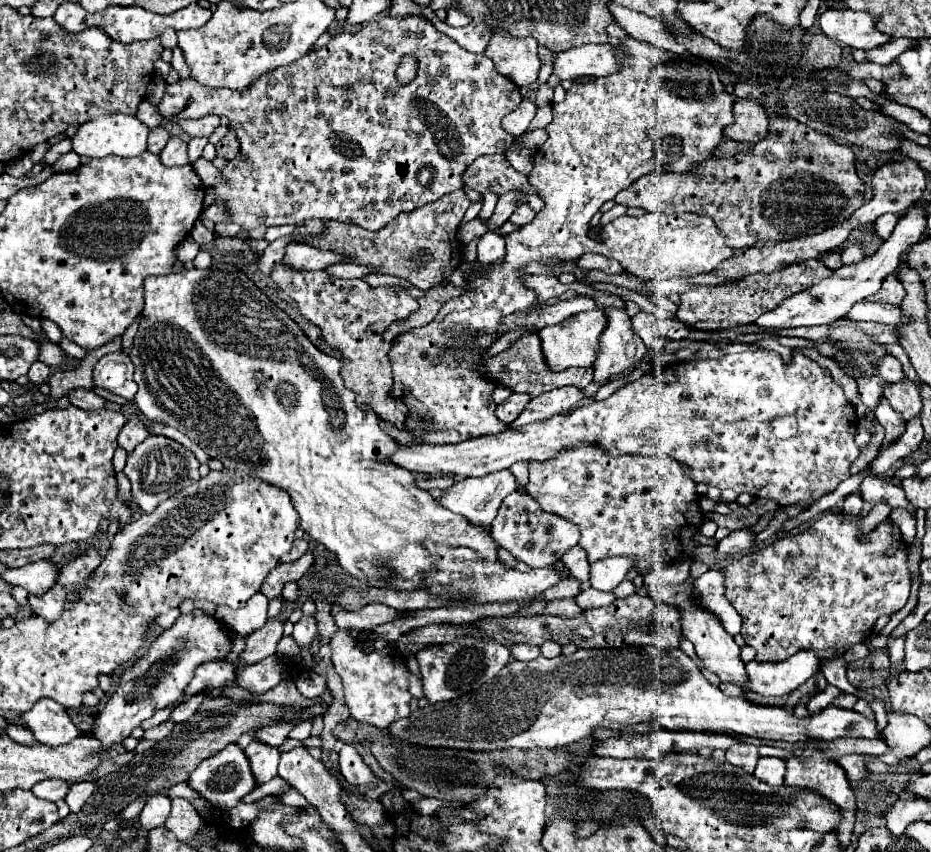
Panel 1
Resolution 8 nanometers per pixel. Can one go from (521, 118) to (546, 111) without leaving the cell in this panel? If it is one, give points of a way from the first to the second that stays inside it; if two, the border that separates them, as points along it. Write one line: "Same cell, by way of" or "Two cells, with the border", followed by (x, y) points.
Two cells, with the border (528, 130), (528, 128), (530, 128), (531, 121), (537, 113), (538, 107)

